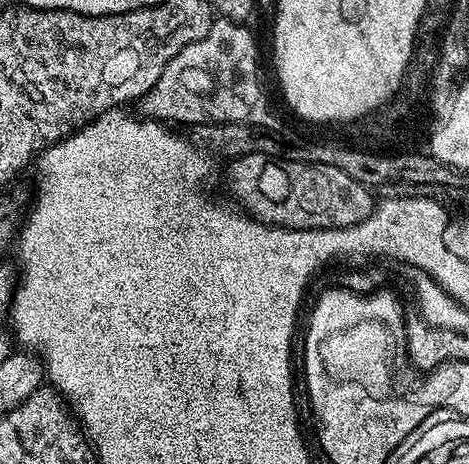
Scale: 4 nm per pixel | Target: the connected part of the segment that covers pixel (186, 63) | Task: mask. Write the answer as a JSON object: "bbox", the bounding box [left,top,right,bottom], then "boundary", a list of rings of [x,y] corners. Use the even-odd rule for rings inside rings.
{"bbox":[140,19,266,126],"boundary":[[[224,19],[214,20],[211,31],[203,39],[199,39],[199,43],[191,43],[187,47],[183,47],[183,51],[179,51],[179,55],[175,55],[175,59],[171,59],[171,63],[167,63],[167,67],[163,71],[163,75],[155,83],[155,87],[151,87],[151,91],[145,94],[140,102],[142,114],[148,115],[150,118],[156,119],[162,123],[174,123],[173,121],[182,121],[185,125],[202,125],[208,126],[210,123],[219,121],[247,121],[250,123],[261,123],[266,120],[265,109],[261,106],[261,81],[257,78],[257,41],[253,38],[253,33],[240,21],[226,21]]]}

